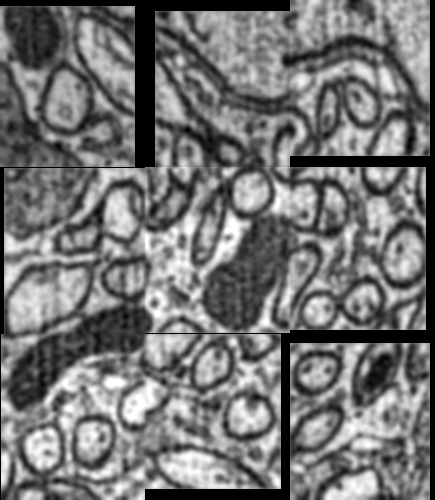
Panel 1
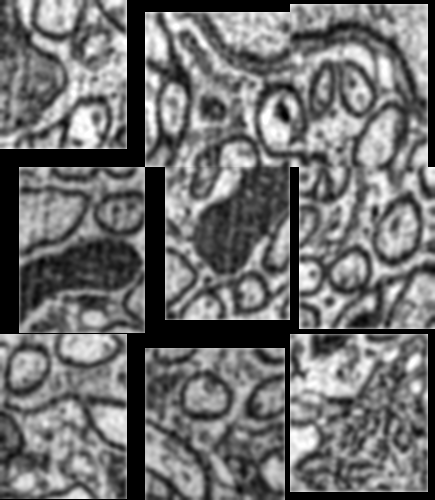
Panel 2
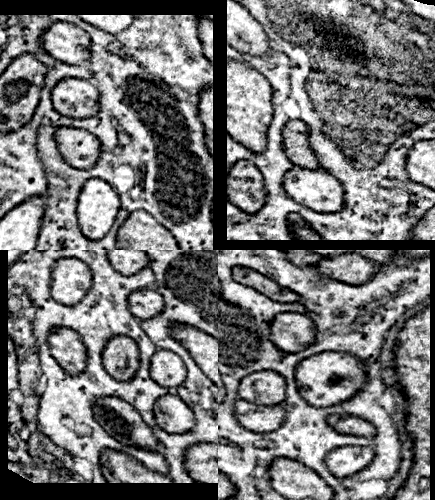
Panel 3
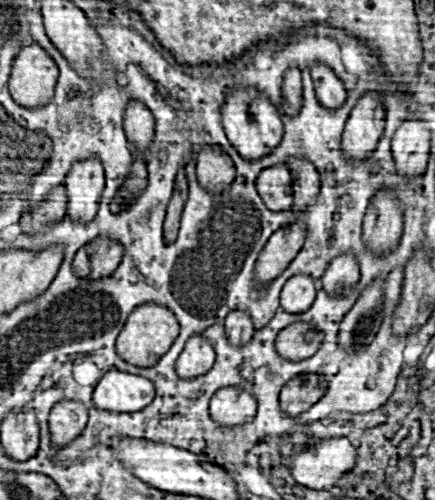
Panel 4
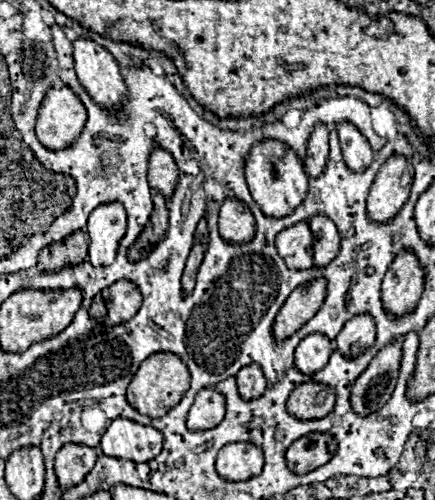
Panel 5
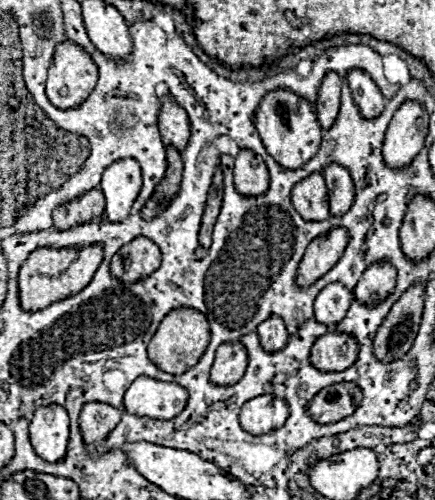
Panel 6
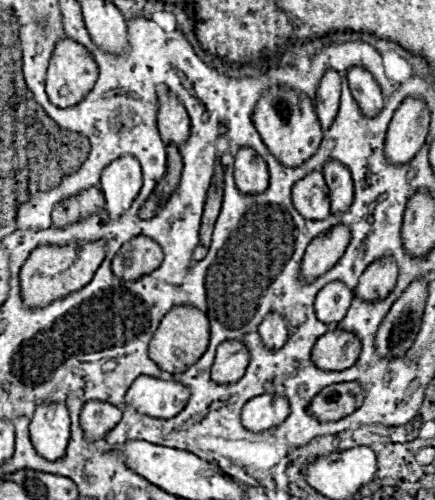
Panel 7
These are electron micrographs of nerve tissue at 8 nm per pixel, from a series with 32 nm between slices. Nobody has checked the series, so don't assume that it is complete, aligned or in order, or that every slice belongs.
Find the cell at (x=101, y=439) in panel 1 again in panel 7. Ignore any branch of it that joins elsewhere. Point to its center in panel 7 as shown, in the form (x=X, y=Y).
(x=98, y=418)

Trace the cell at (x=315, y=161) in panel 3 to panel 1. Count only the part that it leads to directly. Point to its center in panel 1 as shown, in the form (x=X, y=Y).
(x=84, y=238)

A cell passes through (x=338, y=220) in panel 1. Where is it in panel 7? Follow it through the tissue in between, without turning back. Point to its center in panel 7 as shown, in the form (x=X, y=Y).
(x=338, y=176)

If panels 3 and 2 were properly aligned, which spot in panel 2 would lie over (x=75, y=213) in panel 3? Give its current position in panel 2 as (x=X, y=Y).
(x=94, y=364)

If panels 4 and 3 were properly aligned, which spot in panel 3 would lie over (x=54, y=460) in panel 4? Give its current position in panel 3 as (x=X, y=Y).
(x=46, y=128)

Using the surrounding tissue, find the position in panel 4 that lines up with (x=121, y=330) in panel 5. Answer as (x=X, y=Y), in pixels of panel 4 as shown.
(x=106, y=281)

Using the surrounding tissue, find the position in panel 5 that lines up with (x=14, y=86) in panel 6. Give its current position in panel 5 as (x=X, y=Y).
(x=3, y=122)

